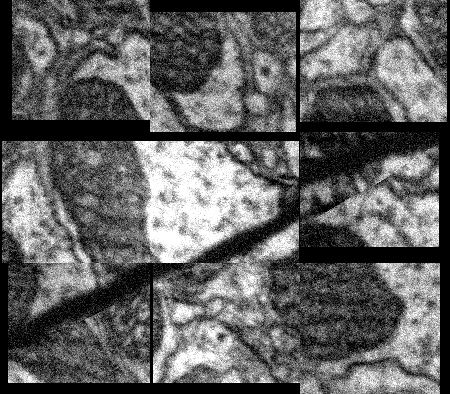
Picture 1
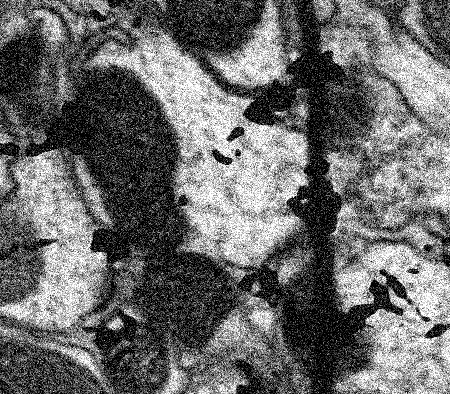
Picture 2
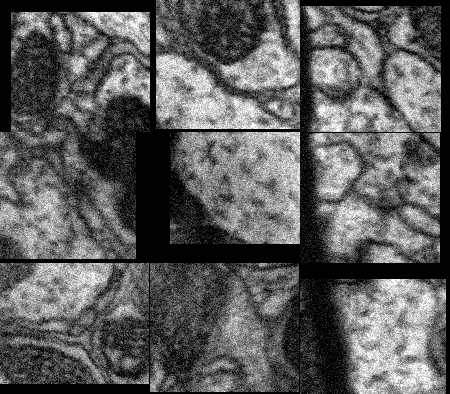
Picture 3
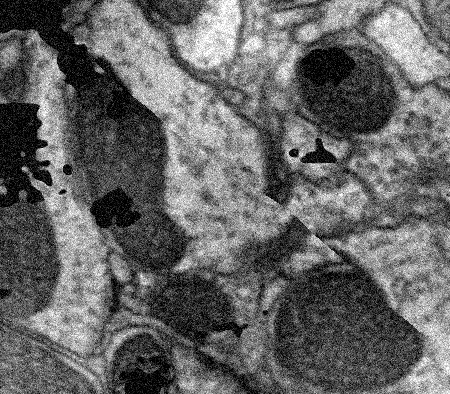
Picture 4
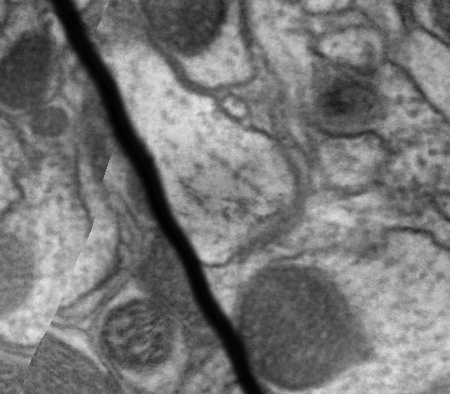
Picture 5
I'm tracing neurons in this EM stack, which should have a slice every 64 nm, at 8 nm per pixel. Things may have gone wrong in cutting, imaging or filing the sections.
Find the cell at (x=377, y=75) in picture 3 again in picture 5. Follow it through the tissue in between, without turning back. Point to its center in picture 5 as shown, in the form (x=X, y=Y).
(x=382, y=12)

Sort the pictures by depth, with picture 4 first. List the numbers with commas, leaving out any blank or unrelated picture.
4, 1, 2, 5, 3

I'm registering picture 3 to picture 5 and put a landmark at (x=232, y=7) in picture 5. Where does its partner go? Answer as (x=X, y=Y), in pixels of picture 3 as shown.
(x=272, y=12)

